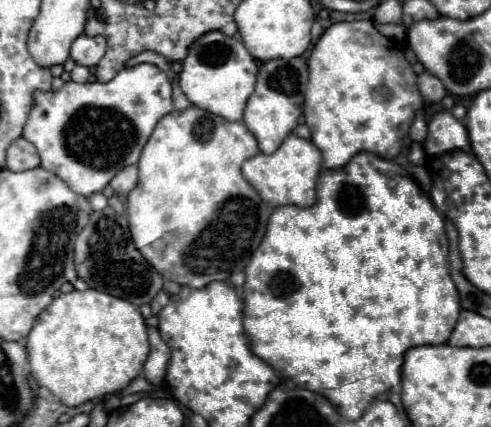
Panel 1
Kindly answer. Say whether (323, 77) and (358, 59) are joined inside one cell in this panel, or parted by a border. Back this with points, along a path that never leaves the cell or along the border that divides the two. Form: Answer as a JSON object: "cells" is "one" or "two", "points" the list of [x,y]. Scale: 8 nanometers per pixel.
{"cells":"one","points":[[340,64]]}

